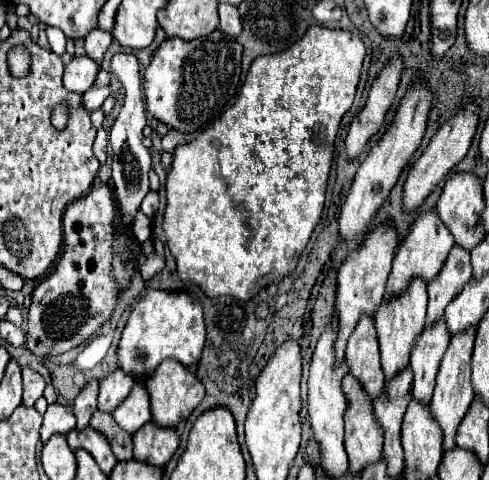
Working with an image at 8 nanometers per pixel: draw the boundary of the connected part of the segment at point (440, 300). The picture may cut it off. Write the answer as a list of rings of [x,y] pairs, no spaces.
[[[455,245],[439,275],[427,285],[429,307],[427,307],[425,325],[433,325],[445,315],[445,307],[455,299],[455,295],[463,291],[469,279],[471,279],[469,251]]]

